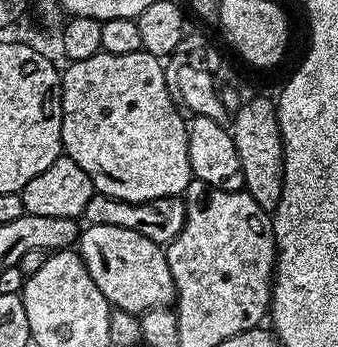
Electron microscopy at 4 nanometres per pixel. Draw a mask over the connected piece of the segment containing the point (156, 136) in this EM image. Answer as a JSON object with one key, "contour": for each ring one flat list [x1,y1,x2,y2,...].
{"contour":[[141,49,129,52,129,56,100,52,89,56,89,60,72,62,66,67,68,70,62,71,62,153,85,168,98,193,126,202,152,202,182,195,193,181,189,164,188,119,171,97,163,67,160,59]]}

